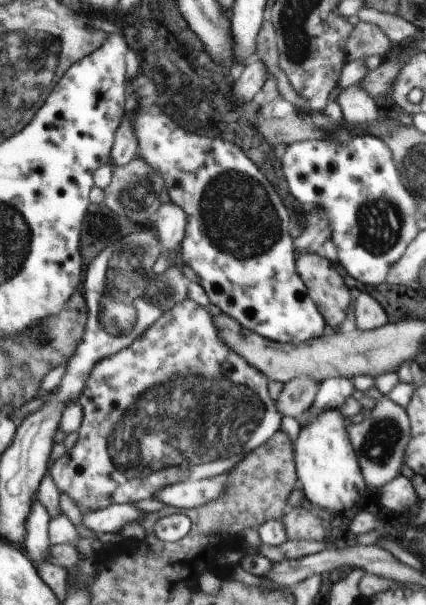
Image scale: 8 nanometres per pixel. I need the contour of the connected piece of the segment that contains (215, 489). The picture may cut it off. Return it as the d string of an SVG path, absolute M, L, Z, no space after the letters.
M224 475L201 480L184 479L158 490L154 498L164 505L190 510L218 499L225 492L225 481Z

